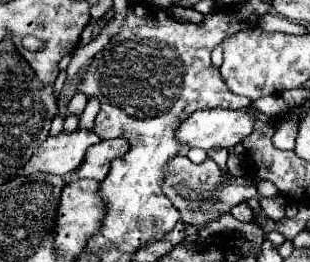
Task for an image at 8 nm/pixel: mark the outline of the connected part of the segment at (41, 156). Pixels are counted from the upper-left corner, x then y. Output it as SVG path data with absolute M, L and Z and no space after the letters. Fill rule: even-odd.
M79 129L73 133L59 133L57 137L49 137L25 163L19 175L29 177L37 171L43 171L43 173L53 173L53 175L63 177L75 171L83 163L87 147L101 141L98 135L87 129Z

